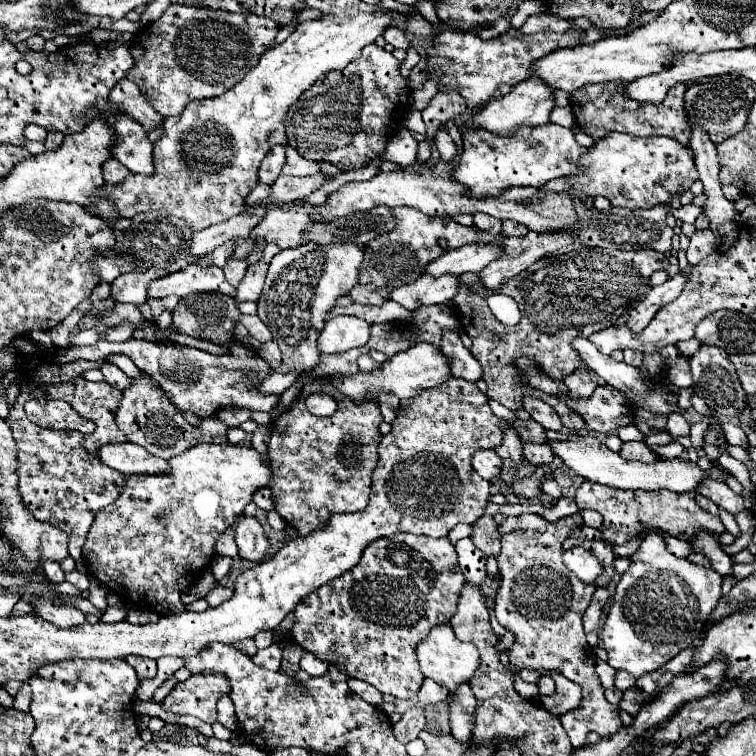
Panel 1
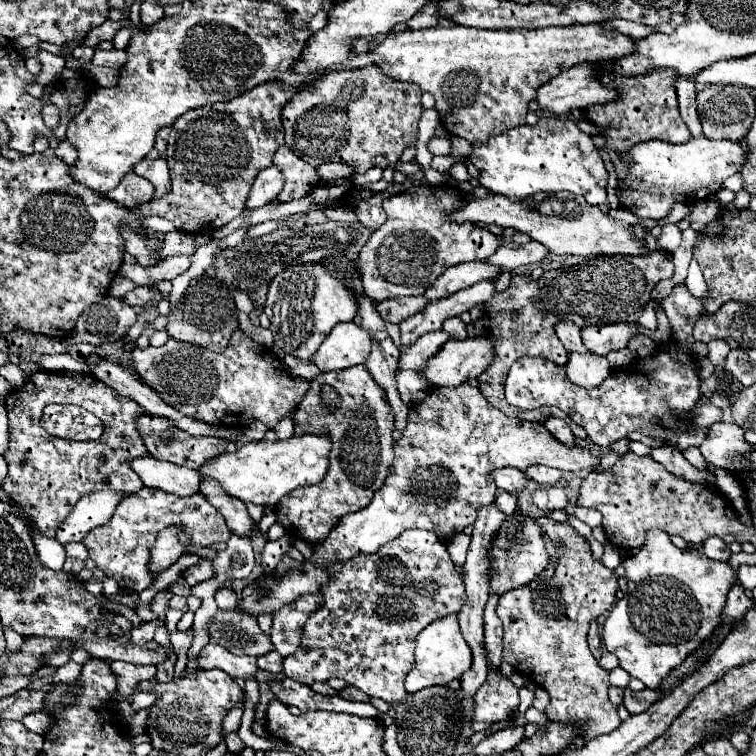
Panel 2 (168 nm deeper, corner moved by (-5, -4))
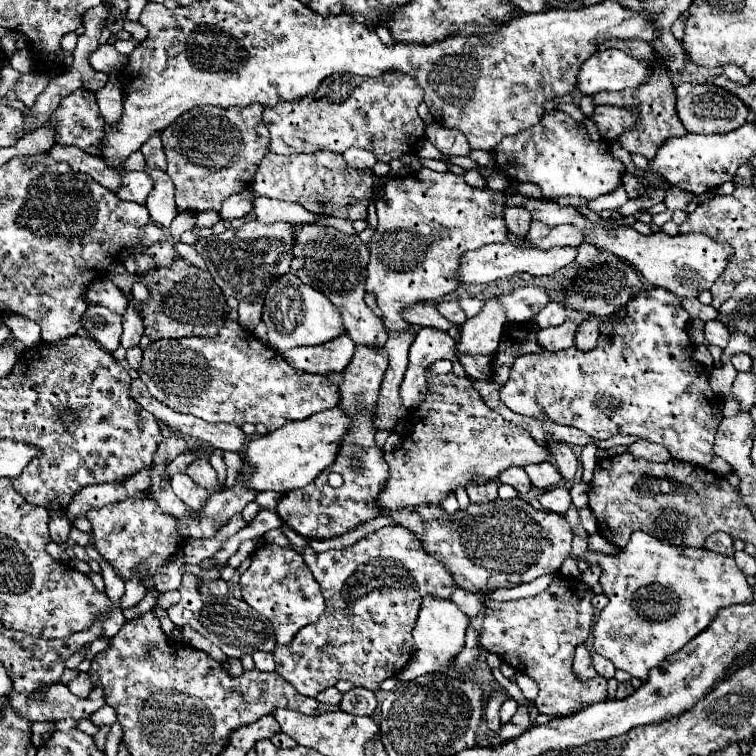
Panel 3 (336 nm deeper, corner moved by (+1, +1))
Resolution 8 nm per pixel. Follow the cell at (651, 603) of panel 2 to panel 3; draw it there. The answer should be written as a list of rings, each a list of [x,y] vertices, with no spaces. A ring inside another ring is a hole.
[[[635,531],[629,539],[629,545],[617,555],[585,551],[581,559],[589,561],[591,565],[597,563],[603,567],[601,585],[605,595],[609,597],[607,607],[599,613],[593,625],[593,647],[603,657],[609,657],[617,669],[623,669],[631,677],[639,677],[641,681],[647,681],[649,669],[659,665],[667,655],[679,651],[687,641],[707,629],[723,603],[735,605],[753,601],[753,591],[747,585],[745,575],[737,569],[733,557],[725,557],[703,547],[675,547],[645,531]]]

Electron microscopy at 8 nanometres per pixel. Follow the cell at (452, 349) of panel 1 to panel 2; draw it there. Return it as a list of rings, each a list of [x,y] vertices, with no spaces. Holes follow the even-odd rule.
[[[453,316],[451,320],[447,318],[447,322],[443,322],[443,328],[447,332],[451,332],[451,338],[455,338],[455,340],[467,338],[467,324],[459,316]]]

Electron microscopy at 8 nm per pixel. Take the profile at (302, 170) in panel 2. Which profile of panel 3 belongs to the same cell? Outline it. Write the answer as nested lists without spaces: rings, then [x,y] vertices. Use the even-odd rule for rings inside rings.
[[[269,151],[261,161],[253,181],[253,189],[257,195],[281,201],[295,201],[313,213],[333,215],[351,221],[367,219],[367,203],[373,197],[373,185],[375,179],[371,169],[353,169],[343,161],[339,153],[329,151],[289,157]]]

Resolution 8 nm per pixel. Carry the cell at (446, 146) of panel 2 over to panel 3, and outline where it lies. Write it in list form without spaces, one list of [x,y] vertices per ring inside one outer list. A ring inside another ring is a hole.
[[[431,123],[425,127],[425,139],[445,155],[469,155],[469,143],[461,131]]]

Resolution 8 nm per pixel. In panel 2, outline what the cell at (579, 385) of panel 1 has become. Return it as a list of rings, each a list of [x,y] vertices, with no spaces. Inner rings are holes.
[[[593,352],[569,354],[569,362],[565,364],[565,368],[567,368],[567,376],[571,378],[571,382],[583,388],[599,386],[607,378],[607,374],[611,374],[611,366],[607,358],[593,354]]]

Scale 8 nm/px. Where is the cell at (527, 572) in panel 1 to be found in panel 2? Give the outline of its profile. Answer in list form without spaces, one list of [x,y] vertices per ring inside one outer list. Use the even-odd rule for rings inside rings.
[[[535,518],[553,542],[561,542],[559,566],[555,578],[547,582],[531,582],[531,586],[511,590],[499,596],[497,616],[503,622],[505,648],[503,660],[515,668],[525,680],[545,688],[551,702],[545,708],[549,720],[575,722],[583,728],[585,738],[609,734],[621,720],[617,708],[607,698],[609,672],[599,666],[587,648],[589,624],[615,604],[618,580],[603,562],[593,560],[587,540],[567,522],[559,524],[551,518]]]

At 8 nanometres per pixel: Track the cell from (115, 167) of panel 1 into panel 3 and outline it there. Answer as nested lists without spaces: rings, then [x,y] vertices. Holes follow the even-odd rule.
[[[125,167],[119,169],[121,173],[121,187],[117,189],[117,197],[123,201],[145,203],[149,191],[153,189],[153,181],[145,171],[127,171]]]

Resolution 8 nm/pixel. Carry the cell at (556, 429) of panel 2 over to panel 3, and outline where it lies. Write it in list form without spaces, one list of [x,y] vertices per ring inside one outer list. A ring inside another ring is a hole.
[[[549,441],[549,451],[553,453],[563,479],[573,479],[577,471],[577,457],[569,445],[561,445],[561,441]]]

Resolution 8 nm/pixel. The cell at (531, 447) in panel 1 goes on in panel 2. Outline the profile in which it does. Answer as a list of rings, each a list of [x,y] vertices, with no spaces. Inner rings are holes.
[[[531,466],[525,470],[525,474],[535,480],[537,484],[543,484],[543,486],[551,486],[551,484],[557,484],[561,480],[561,470],[555,470],[555,468],[549,468],[549,466]]]

